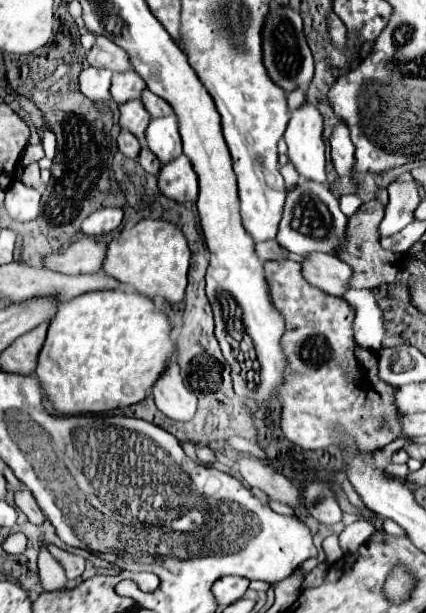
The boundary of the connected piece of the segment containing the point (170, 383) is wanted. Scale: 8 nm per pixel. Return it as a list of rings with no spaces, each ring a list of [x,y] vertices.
[[[170,361],[152,387],[156,407],[170,419],[188,421],[196,413],[196,395],[184,387],[178,363]]]

